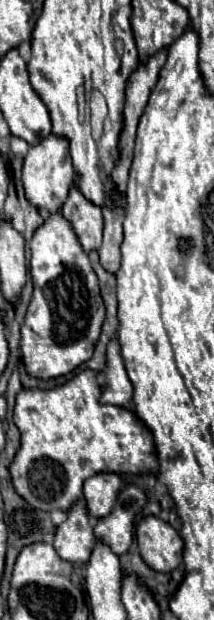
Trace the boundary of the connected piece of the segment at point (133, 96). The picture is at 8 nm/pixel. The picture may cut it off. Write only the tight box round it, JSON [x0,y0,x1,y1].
[111,50,167,196]

